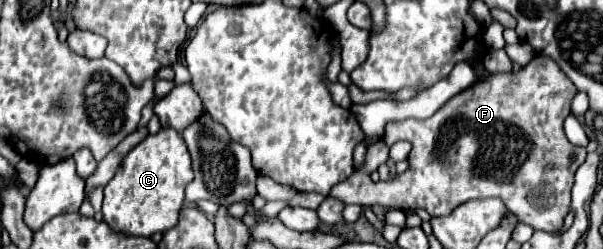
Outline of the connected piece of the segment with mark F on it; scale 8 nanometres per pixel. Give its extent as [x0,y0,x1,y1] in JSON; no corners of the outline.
[327,55,585,233]

